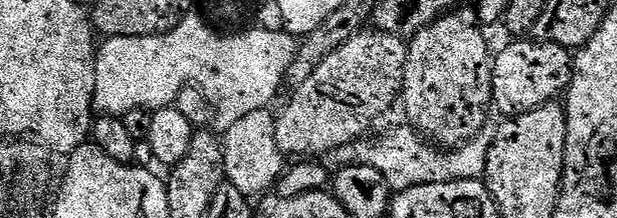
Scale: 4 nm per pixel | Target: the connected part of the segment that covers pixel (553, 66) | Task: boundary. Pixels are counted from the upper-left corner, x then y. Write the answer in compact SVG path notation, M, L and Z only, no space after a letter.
M512 41L509 47L504 47L494 55L492 65L492 101L495 110L500 110L504 117L525 115L534 109L538 109L543 103L559 100L567 92L572 80L573 52L566 47L559 47L553 43L539 41Z

